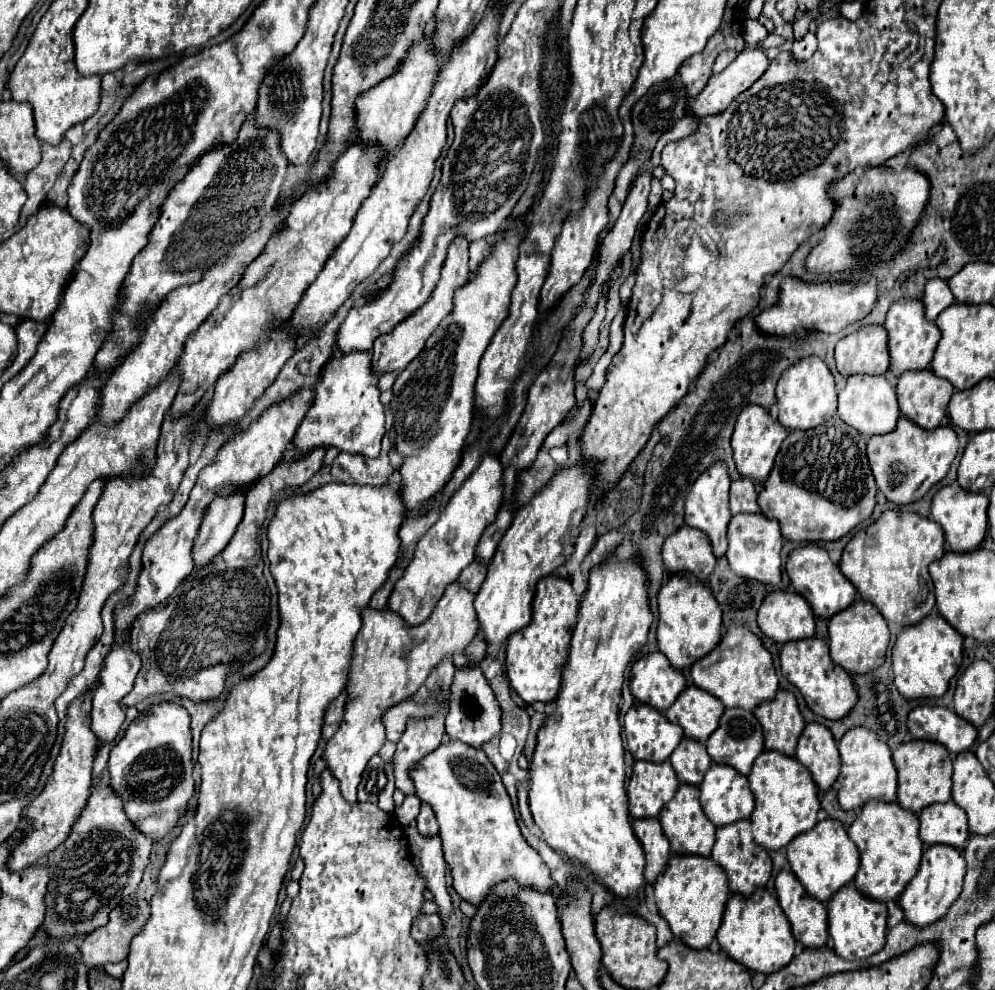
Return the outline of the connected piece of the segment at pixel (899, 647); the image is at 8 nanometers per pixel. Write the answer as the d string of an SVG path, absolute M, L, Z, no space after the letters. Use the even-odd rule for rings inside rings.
M927 616L919 624L907 626L893 646L895 686L905 698L939 698L947 692L949 680L957 674L963 660L963 636L941 616Z

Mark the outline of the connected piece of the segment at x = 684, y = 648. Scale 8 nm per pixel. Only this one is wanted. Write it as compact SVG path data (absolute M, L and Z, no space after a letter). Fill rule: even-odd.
M671 574L661 586L659 596L659 626L657 644L677 670L691 668L697 660L705 658L721 640L721 608L711 590L697 582L691 574Z

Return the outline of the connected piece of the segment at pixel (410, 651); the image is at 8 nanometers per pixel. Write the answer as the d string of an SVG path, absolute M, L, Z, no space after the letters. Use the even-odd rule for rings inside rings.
M457 580L451 582L445 588L445 594L437 602L437 606L435 606L433 614L429 616L429 620L423 622L417 628L407 628L403 624L403 620L397 614L393 614L391 610L383 610L383 612L373 610L373 608L361 610L361 622L363 624L361 624L361 630L359 630L359 634L355 638L351 668L347 672L345 714L343 714L343 720L341 720L341 728L327 742L325 752L321 756L325 760L329 772L333 776L337 776L341 796L347 798L349 802L357 802L357 786L359 786L361 774L363 774L369 758L375 756L381 750L381 746L385 744L385 726L381 722L383 712L389 706L411 698L419 690L419 686L425 682L425 678L429 676L433 666L437 666L449 654L463 652L467 648L467 644L475 638L475 634L477 634L477 614L473 610L473 598L475 598L475 594L471 594L467 588L463 588Z

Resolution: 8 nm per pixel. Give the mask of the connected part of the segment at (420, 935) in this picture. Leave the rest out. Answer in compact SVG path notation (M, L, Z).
M419 914L413 922L413 930L411 930L413 938L419 942L419 944L425 944L427 940L443 934L443 924L441 924L441 918L435 916L435 914Z

